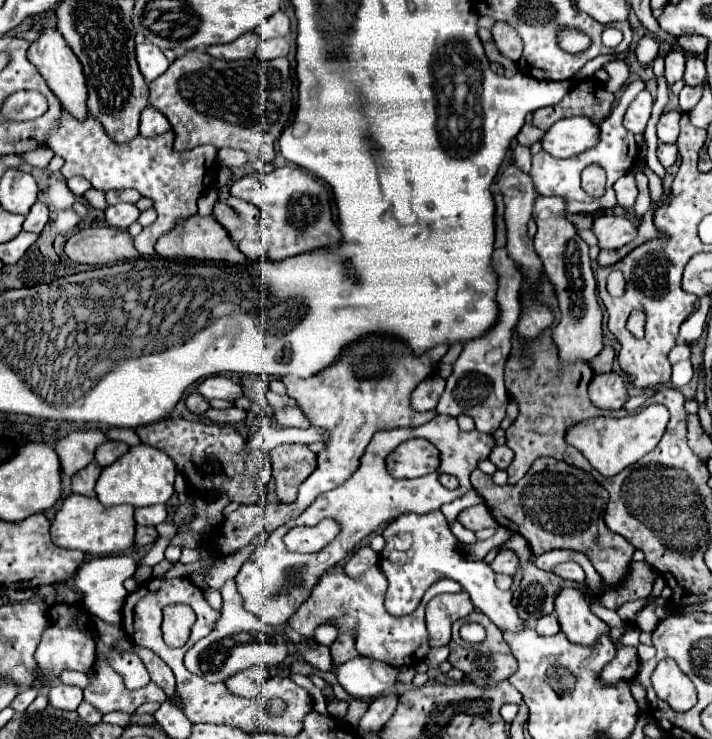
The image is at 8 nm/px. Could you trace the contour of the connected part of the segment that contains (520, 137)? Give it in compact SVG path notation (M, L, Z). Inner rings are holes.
M525 123L521 130L522 131L520 131L516 137L516 140L520 145L525 145L527 147L531 147L545 134L544 131L533 126L532 123Z

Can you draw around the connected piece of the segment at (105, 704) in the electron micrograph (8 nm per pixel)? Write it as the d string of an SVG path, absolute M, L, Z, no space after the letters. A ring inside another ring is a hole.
M99 657L95 667L87 671L91 677L89 687L85 687L85 701L91 703L97 711L101 713L111 713L111 711L123 711L133 715L139 705L147 701L159 701L165 703L167 695L161 687L157 687L153 681L147 683L141 689L127 689L123 685L123 679Z

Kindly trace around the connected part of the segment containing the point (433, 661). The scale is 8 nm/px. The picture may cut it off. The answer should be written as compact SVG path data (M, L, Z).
M437 647L437 649L431 649L425 655L425 663L427 663L427 667L437 669L443 661L447 661L447 657L449 657L449 649L447 647Z

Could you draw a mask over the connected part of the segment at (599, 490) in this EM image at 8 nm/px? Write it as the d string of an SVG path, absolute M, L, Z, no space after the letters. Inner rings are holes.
M541 457L515 485L499 487L479 469L473 471L471 485L483 497L495 521L501 527L523 535L535 555L543 555L553 549L585 551L585 555L589 555L591 563L601 573L605 585L611 589L619 587L629 575L635 547L621 535L609 531L605 525L603 513L609 501L609 493L589 473L565 461Z

